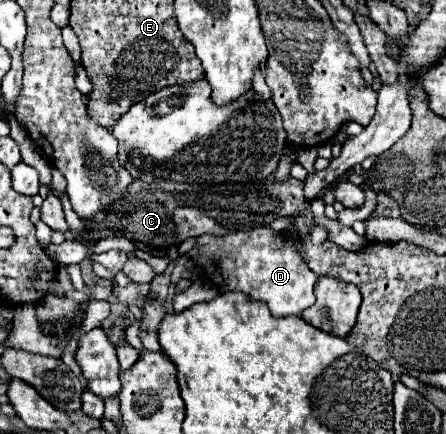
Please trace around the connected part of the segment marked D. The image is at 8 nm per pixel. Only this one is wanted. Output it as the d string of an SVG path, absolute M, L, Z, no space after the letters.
M257 226L248 232L234 232L228 236L204 234L188 252L190 258L204 268L206 276L222 290L244 292L254 300L268 304L272 316L300 316L314 304L314 284L318 276L296 254L297 234L286 237L266 226Z

